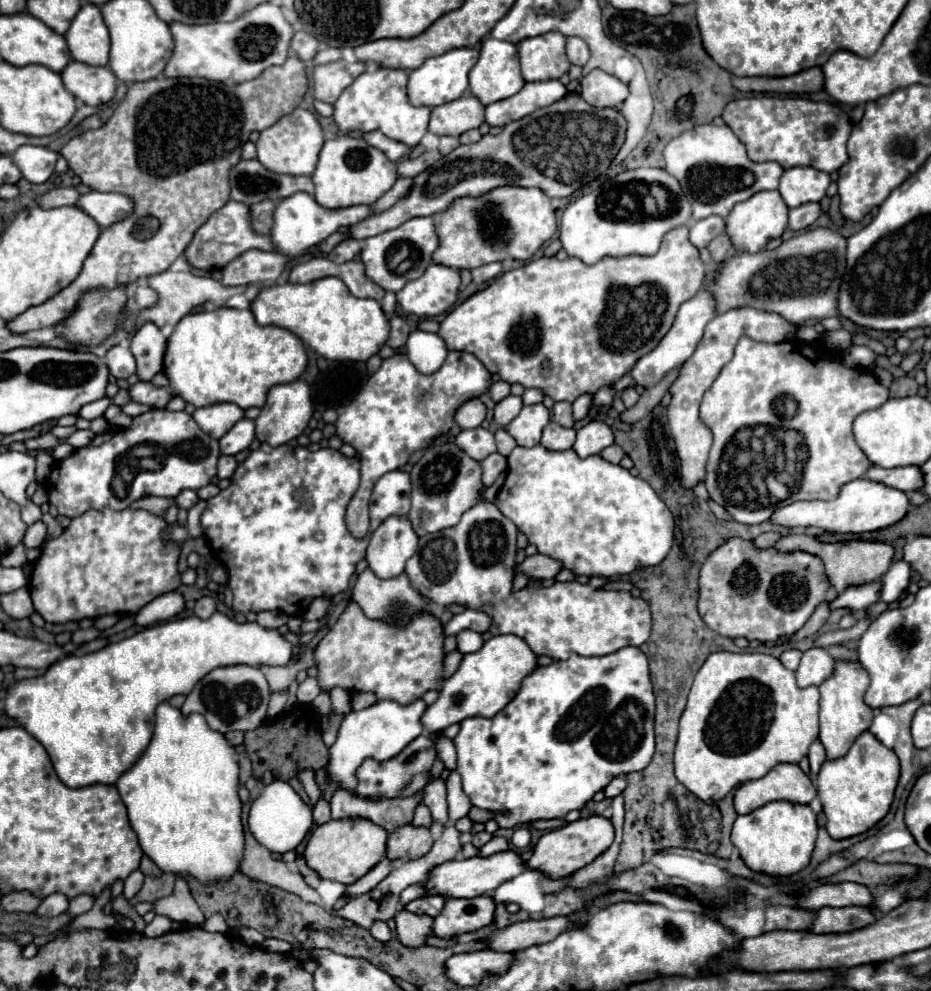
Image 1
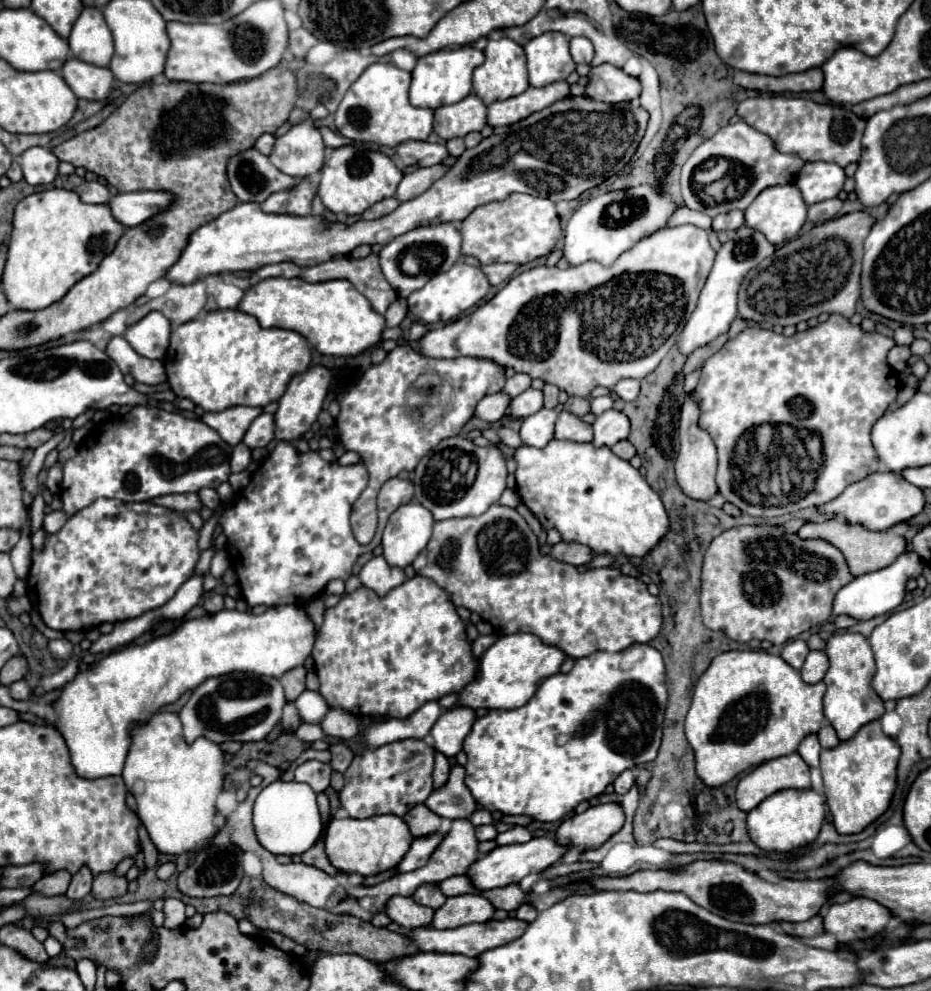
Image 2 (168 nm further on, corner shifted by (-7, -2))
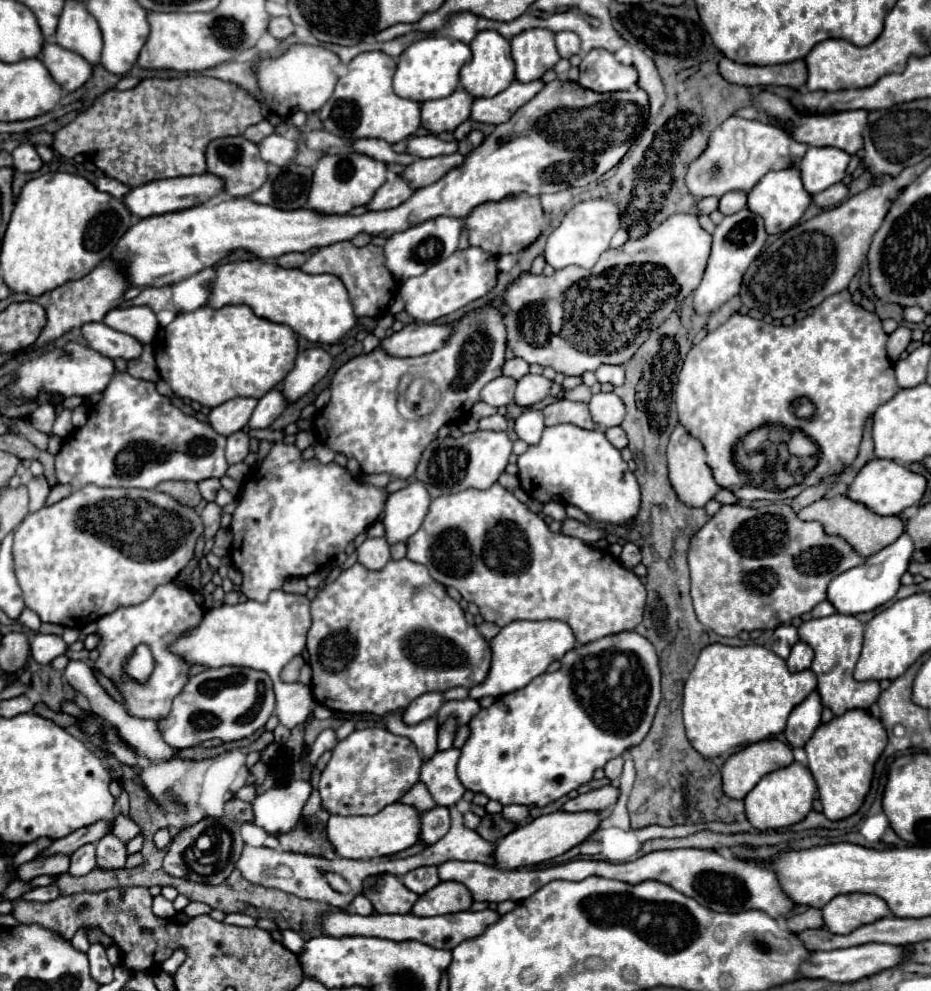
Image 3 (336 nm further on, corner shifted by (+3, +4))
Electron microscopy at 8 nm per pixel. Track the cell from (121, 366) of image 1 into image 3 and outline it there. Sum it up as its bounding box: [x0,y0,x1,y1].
[83,323,141,361]

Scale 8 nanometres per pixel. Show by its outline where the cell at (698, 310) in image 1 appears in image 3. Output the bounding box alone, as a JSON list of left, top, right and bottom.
[693,207,767,315]

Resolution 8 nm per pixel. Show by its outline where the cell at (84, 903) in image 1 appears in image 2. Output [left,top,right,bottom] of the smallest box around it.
[91,871,127,899]

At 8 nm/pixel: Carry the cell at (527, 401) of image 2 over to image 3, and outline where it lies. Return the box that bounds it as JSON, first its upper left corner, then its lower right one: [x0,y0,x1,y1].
[513,375,551,407]

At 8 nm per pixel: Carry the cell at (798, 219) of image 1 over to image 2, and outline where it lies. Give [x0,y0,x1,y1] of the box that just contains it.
[809,197,843,223]

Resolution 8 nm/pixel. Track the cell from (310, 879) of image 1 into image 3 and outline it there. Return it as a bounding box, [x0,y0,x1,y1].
[279,791,337,859]

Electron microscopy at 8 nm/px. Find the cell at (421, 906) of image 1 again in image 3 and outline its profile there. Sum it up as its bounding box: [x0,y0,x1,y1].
[401,867,439,895]

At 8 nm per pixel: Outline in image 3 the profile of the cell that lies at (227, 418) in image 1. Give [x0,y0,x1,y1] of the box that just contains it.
[207,397,257,437]

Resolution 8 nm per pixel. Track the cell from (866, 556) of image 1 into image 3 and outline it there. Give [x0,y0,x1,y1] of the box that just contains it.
[797,495,903,557]

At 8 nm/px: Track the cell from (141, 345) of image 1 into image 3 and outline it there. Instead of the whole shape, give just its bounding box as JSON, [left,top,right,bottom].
[105,307,157,345]

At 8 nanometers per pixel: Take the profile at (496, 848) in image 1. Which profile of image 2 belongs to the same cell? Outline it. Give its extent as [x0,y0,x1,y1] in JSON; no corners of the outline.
[497,825,533,845]

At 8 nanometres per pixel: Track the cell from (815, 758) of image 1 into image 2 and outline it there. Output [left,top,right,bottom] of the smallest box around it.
[817,723,839,749]

